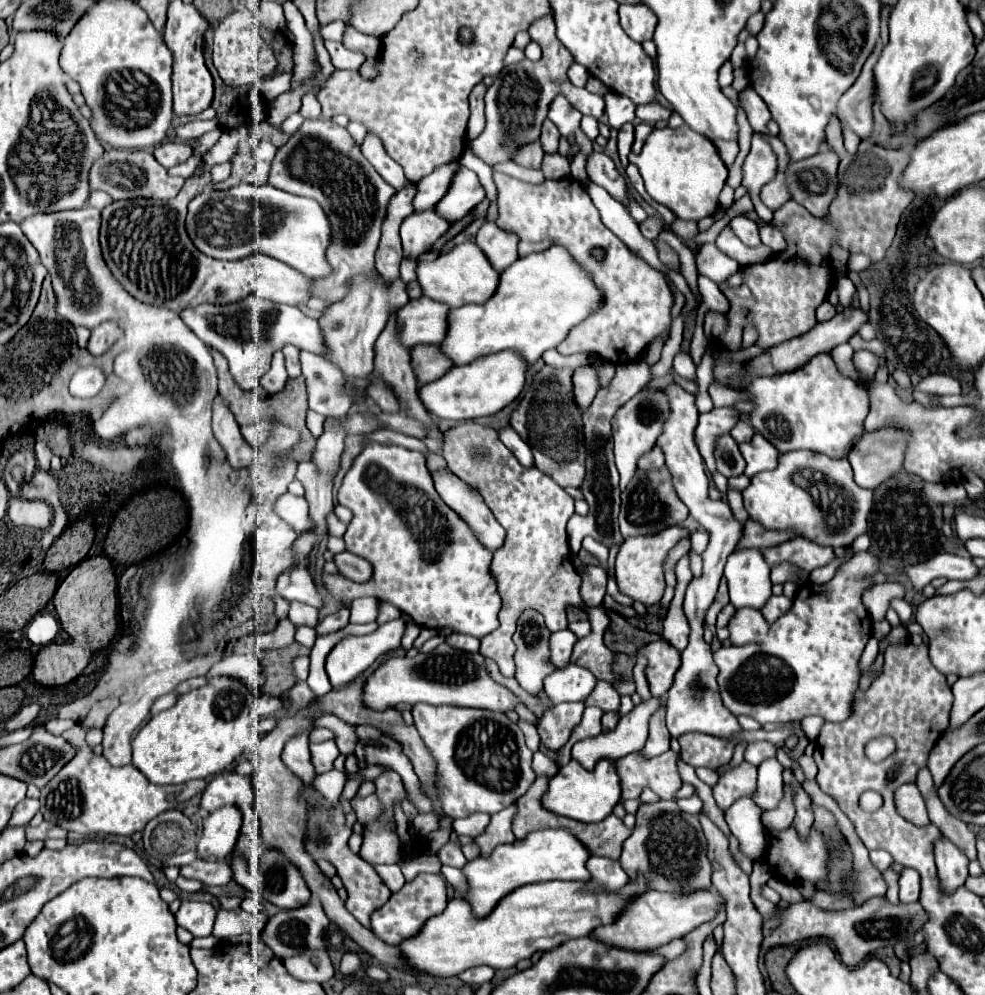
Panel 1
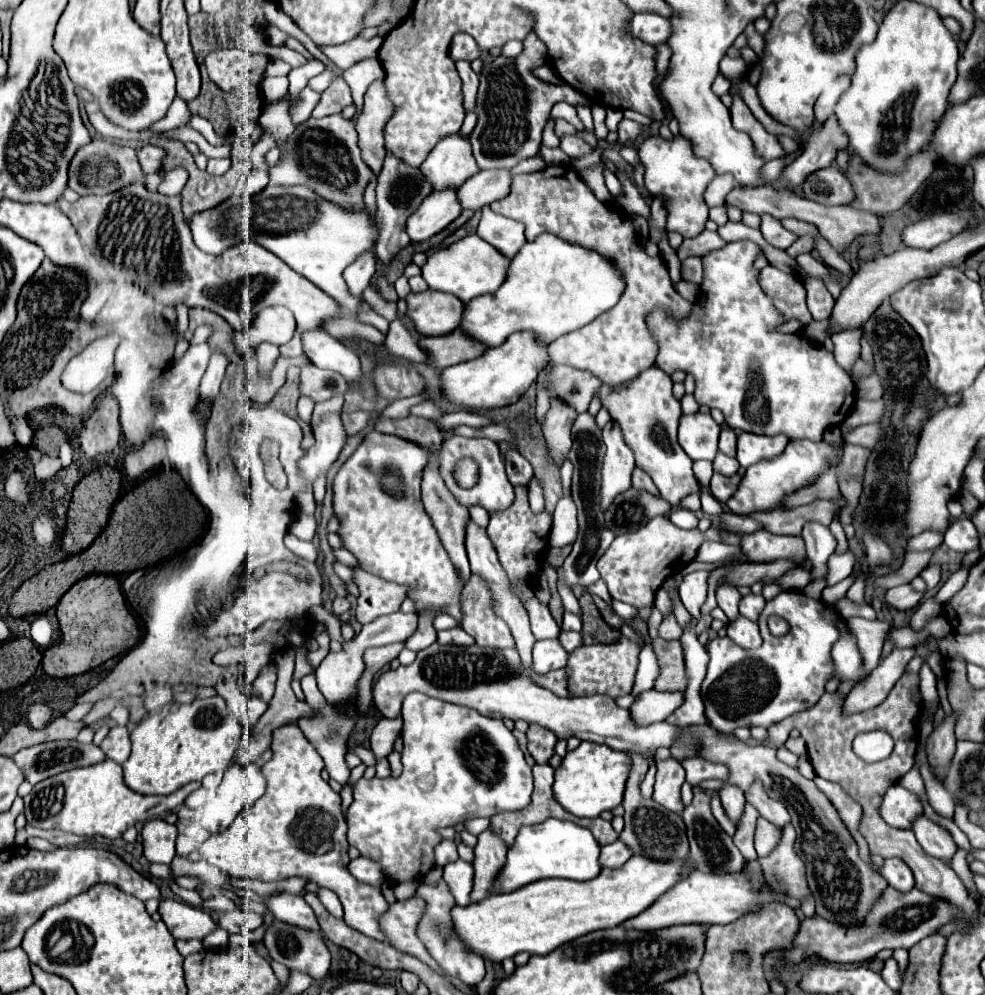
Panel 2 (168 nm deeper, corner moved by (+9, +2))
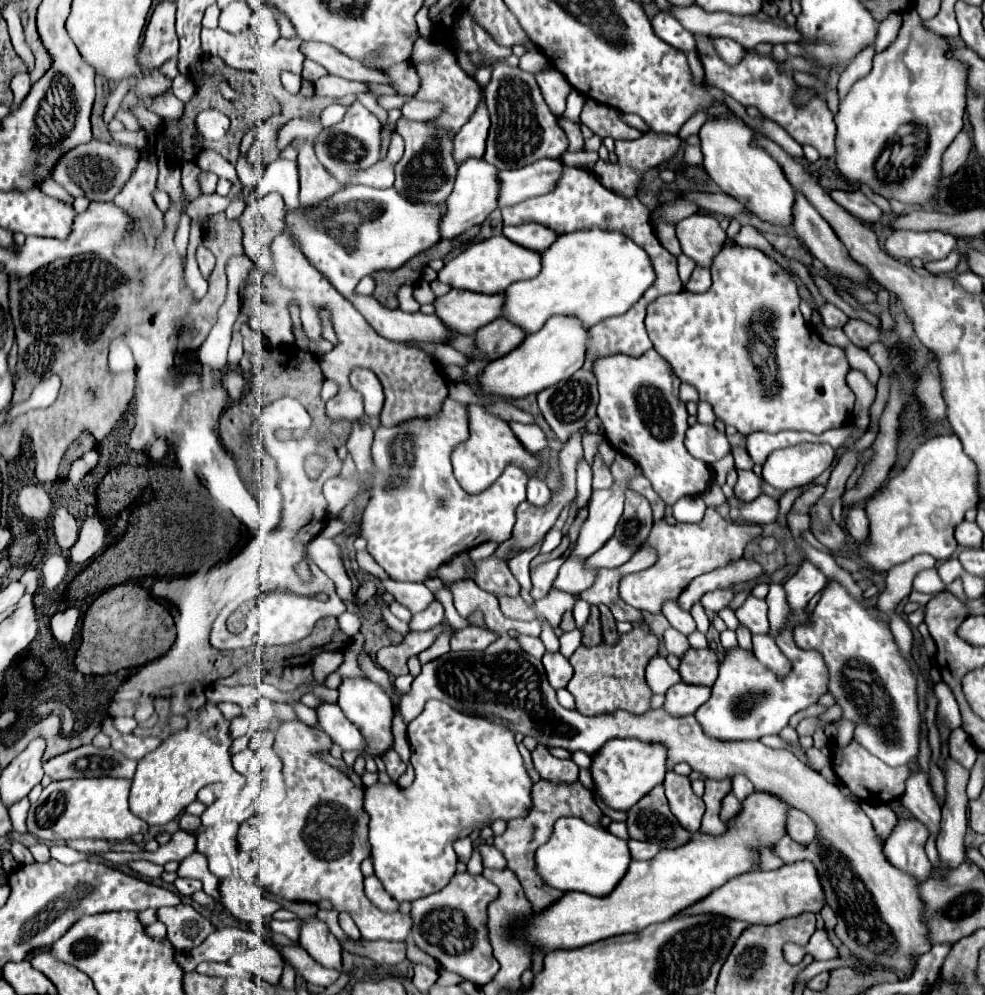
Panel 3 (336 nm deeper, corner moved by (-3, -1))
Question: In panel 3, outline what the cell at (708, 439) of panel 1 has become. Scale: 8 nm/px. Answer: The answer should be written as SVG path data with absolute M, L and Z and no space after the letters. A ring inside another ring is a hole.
M696 422L686 432L686 448L694 458L714 464L730 452L730 442L726 434L718 432L714 426Z

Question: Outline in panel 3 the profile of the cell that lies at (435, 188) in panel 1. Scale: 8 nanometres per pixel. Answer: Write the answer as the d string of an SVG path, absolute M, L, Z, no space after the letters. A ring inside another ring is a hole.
M478 106L472 118L454 136L454 160L460 166L468 158L482 158L486 148L486 136L490 128L490 118L486 106Z

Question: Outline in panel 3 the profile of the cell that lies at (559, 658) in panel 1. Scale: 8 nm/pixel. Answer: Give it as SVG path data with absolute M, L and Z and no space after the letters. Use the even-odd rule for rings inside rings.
M546 652L542 656L542 662L544 662L544 668L546 668L546 674L548 674L548 680L550 684L558 690L558 688L566 688L566 684L570 682L572 678L572 666L570 666L570 660L564 658L560 652Z

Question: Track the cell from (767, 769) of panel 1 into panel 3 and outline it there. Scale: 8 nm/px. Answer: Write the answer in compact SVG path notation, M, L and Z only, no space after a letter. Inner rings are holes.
M788 808L788 812L786 812L786 834L796 842L810 844L810 840L816 836L816 826L804 812Z

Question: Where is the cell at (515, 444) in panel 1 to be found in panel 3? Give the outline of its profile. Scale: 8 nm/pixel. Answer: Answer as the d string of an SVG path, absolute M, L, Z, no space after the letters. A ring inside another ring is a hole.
M530 476L528 480L528 502L534 506L544 506L550 500L550 488L546 486L544 478Z

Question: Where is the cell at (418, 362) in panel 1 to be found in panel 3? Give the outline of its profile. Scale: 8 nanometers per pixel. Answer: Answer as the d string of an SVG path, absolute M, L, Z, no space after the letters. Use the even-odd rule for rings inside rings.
M498 318L498 320L486 324L484 328L480 328L474 334L474 342L476 342L476 348L490 362L490 360L496 360L496 358L508 354L510 350L514 350L524 340L524 336L526 336L524 330L512 326L504 318L502 320Z

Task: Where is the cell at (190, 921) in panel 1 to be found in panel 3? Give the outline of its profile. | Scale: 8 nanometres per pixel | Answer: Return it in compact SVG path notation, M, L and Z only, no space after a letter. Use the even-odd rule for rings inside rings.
M190 904L160 908L158 918L166 924L168 940L176 950L196 948L214 932L214 924Z

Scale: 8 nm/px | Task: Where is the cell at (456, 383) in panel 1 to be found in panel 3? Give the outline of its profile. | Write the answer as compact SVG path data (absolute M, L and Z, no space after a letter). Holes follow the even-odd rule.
M552 316L540 332L528 334L518 348L508 352L508 356L502 356L500 360L486 364L486 368L476 376L480 392L488 396L518 400L530 394L538 394L544 388L558 384L560 380L566 380L584 364L586 336L588 336L588 330L582 328L576 318Z

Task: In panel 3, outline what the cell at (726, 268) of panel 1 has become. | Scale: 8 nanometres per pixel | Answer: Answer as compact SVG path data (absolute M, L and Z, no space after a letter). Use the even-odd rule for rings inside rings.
M694 268L690 282L686 284L686 290L690 292L706 292L710 288L710 270L708 268Z

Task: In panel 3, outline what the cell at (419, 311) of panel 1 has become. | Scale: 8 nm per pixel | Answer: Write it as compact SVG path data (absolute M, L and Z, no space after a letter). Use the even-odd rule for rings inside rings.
M450 290L446 296L434 300L436 316L440 316L454 334L474 334L500 316L502 304L504 294L486 296L466 290Z

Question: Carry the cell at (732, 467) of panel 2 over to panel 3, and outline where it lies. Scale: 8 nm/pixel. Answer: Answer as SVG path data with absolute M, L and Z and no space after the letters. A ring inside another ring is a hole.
M738 470L738 484L734 488L736 496L744 502L752 502L756 496L762 494L760 490L760 478L752 470Z

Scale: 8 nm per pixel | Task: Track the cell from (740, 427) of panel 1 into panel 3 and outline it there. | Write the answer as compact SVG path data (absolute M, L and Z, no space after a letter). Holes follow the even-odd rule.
M732 448L732 456L734 456L734 462L736 462L736 468L750 470L754 466L754 462L748 456L748 450L746 448Z

